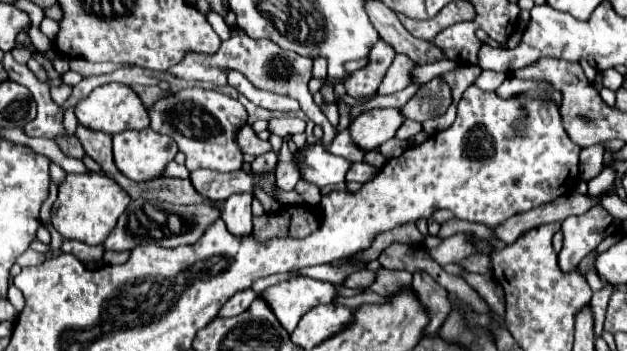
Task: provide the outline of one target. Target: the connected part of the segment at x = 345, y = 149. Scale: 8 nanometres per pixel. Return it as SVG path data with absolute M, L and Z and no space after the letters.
M347 129L343 133L339 133L327 147L329 153L333 155L341 155L341 157L347 157L349 161L361 161L363 159L363 151L357 151L355 145L351 145L351 137L347 133Z

